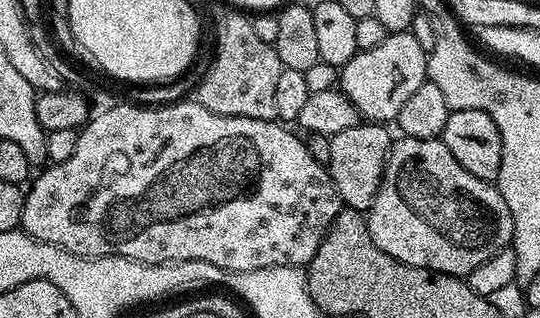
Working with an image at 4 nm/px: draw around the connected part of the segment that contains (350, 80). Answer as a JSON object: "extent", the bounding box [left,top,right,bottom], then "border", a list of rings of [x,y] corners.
{"extent":[338,32,428,124],"border":[[[410,32],[388,34],[385,40],[381,40],[381,44],[377,44],[377,48],[359,51],[353,56],[353,60],[349,60],[349,64],[341,67],[338,89],[343,91],[355,111],[366,121],[380,124],[394,123],[401,112],[401,104],[405,104],[405,100],[409,100],[409,96],[413,96],[413,92],[417,92],[417,88],[421,88],[421,84],[428,81],[427,55],[428,51],[423,50],[421,44],[417,44],[417,40]]]}

